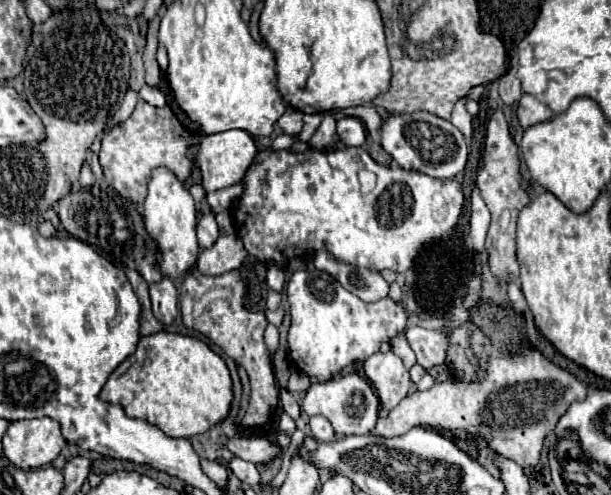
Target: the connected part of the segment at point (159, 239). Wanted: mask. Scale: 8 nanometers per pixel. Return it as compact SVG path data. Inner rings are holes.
M158 168L152 174L152 180L148 184L148 196L142 206L142 218L144 218L144 228L152 242L158 248L158 268L164 276L168 278L180 278L186 274L198 260L198 240L196 240L196 208L194 200L188 194L188 190L174 178L174 174L166 168Z

